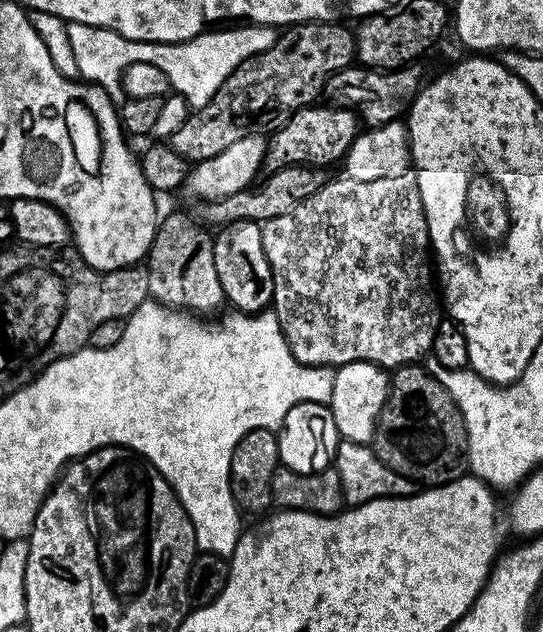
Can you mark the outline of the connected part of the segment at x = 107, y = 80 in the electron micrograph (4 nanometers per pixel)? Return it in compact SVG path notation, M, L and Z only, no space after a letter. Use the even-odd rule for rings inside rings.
M69 21L66 32L69 38L79 75L89 83L111 90L121 83L121 75L132 63L149 63L158 66L169 80L169 89L188 103L189 109L198 110L218 94L222 82L242 66L251 56L262 54L274 46L278 32L266 24L244 22L241 28L217 27L190 38L181 44L147 44L141 40L127 39L111 32L109 28L99 28L84 23Z

